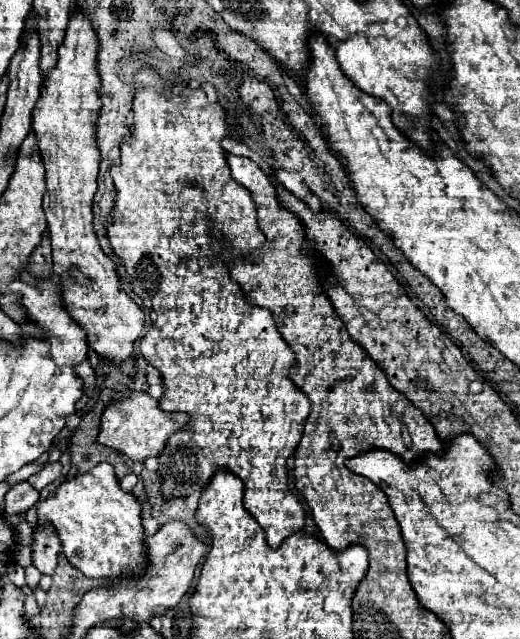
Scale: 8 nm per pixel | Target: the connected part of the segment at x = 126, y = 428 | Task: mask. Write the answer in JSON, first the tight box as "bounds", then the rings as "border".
{"bounds":[98,393,188,461],"border":[[[130,393],[116,397],[102,413],[98,443],[112,447],[134,461],[144,461],[156,457],[166,447],[166,441],[172,433],[182,429],[188,423],[186,413],[166,413],[158,407],[158,401],[148,393]]]}

